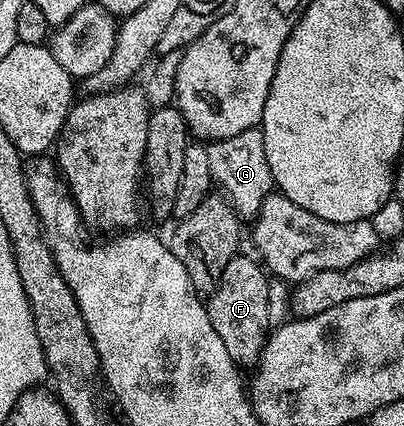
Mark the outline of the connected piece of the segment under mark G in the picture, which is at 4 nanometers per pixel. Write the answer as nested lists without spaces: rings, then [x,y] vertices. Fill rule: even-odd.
[[[261,128],[249,129],[223,141],[209,142],[206,150],[215,186],[221,190],[239,218],[256,218],[264,199],[272,192],[272,171],[268,167],[268,155],[264,155]]]

